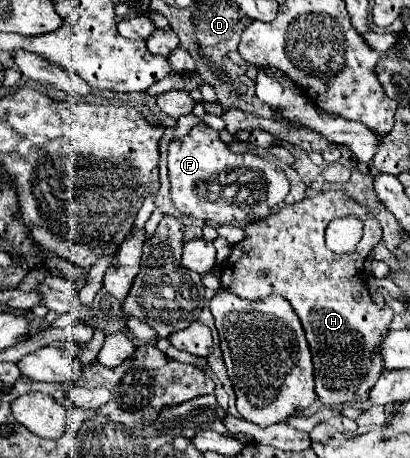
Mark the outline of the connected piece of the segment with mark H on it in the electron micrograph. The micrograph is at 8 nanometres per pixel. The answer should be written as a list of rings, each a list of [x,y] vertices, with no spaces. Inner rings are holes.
[[[325,191],[301,203],[285,205],[265,221],[243,227],[245,239],[233,245],[231,255],[221,265],[223,289],[241,299],[257,301],[267,295],[283,295],[301,319],[313,365],[315,393],[323,405],[365,401],[367,391],[383,371],[379,341],[393,319],[389,307],[379,309],[361,281],[363,261],[381,241],[381,227],[367,209],[347,199],[341,191]],[[353,215],[363,221],[363,237],[353,253],[337,255],[325,247],[325,229],[337,219]]]

